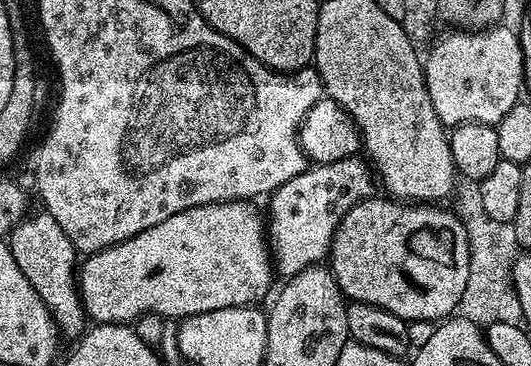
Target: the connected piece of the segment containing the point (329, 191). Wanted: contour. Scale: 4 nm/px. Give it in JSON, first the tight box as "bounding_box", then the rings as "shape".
{"bounding_box":[266,154,374,278],"shape":[[[357,154],[333,164],[312,164],[298,178],[278,186],[267,201],[268,212],[266,208],[266,235],[275,271],[287,278],[306,270],[306,266],[324,264],[342,218],[359,200],[373,195],[372,180],[374,184],[369,161]]]}

